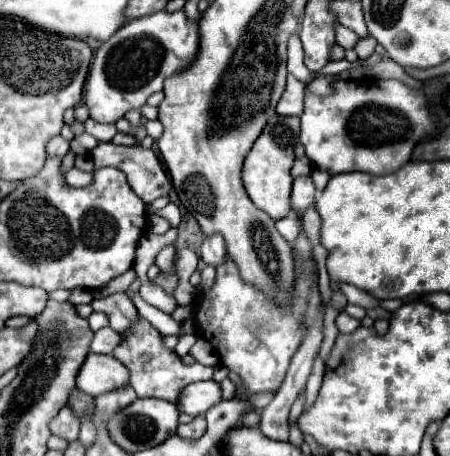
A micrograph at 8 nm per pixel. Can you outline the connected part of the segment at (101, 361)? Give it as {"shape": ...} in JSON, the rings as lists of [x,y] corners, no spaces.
{"shape":[[[88,353],[76,375],[76,387],[92,397],[98,397],[102,391],[122,387],[122,383],[128,383],[126,367],[112,355]]]}

